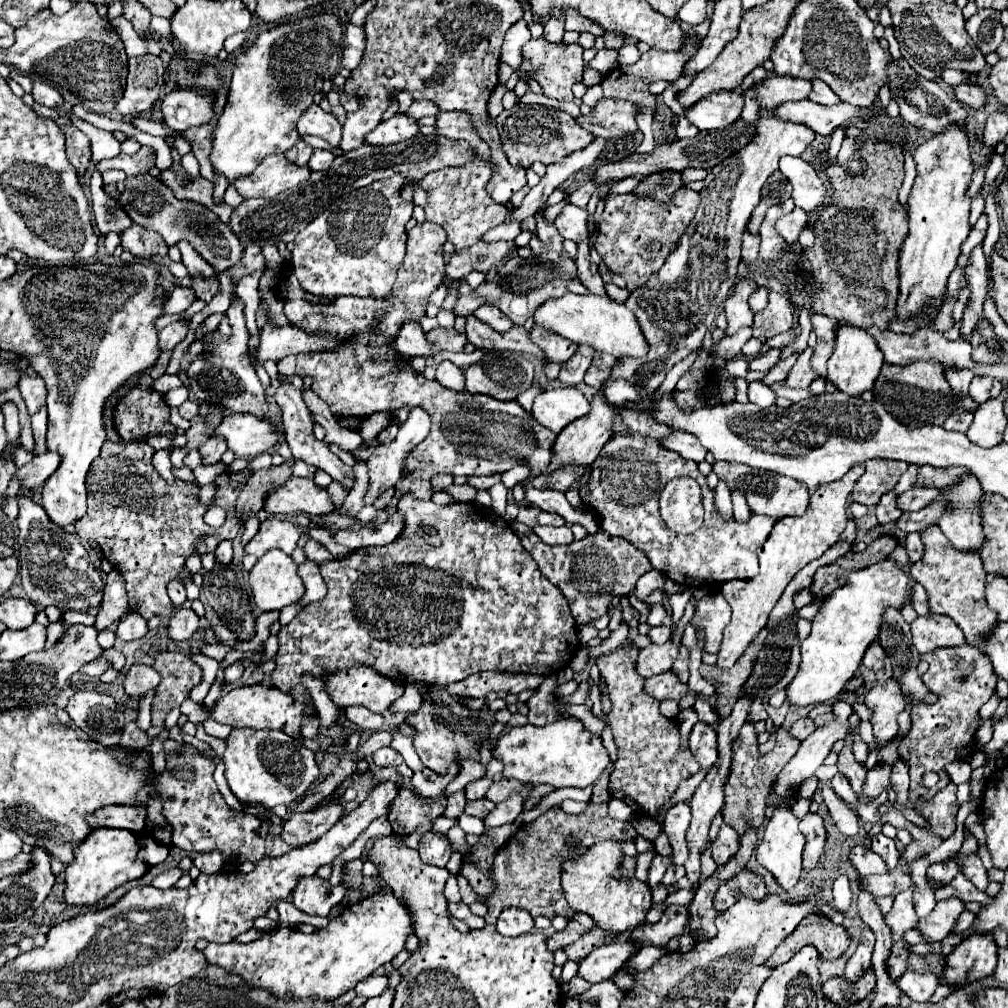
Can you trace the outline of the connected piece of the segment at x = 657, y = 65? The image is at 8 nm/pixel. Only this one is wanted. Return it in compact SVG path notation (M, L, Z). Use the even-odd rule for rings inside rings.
M650 49L648 53L644 53L644 55L640 57L638 63L634 63L634 65L620 65L618 69L610 71L610 73L602 79L602 83L600 83L606 97L628 99L628 101L632 101L632 103L638 103L638 105L646 111L646 115L640 115L640 119L638 119L638 127L640 127L640 131L644 133L644 139L642 139L640 147L636 147L636 151L642 153L642 155L648 155L648 153L652 153L652 149L654 149L654 137L652 137L652 109L654 109L654 105L656 105L656 97L648 93L648 85L650 85L652 81L658 81L658 79L664 79L664 81L674 81L674 79L678 79L678 77L682 75L682 67L684 67L686 61L688 61L688 55L686 55L682 49L680 49L680 51L672 51L672 53L660 51L660 49Z

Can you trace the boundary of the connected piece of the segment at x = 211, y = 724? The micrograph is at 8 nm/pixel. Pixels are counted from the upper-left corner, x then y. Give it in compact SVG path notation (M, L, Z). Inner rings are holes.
M208 721L208 723L204 723L204 727L208 729L208 735L212 735L212 737L218 737L218 739L224 739L234 727L232 725L224 725L224 723L218 723L218 721Z

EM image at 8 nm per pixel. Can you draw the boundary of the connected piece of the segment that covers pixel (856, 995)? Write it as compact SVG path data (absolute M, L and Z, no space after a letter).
M872 969L860 977L856 985L848 985L842 977L834 977L822 985L822 993L826 999L830 999L836 1005L854 1005L862 1001L876 985L876 975Z

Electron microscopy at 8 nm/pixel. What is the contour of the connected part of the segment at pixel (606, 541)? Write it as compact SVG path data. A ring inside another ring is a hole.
M512 523L510 527L520 537L524 549L538 563L542 575L562 591L578 625L586 625L588 621L602 617L614 597L634 591L640 575L652 569L648 557L644 557L644 553L640 553L634 545L628 545L628 541L620 541L620 537L608 537L602 531L598 531L596 535L588 535L582 541L572 541L570 545L558 547L544 545L524 523Z

